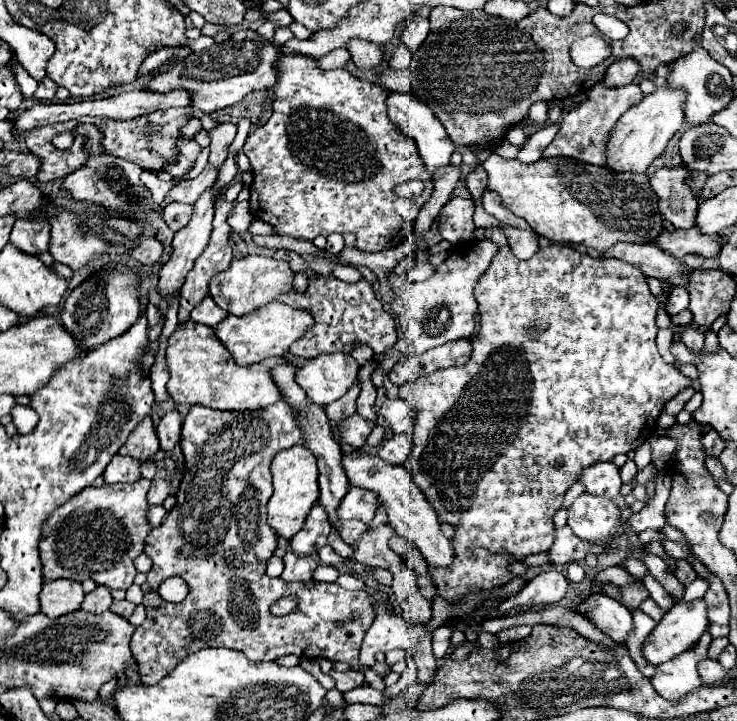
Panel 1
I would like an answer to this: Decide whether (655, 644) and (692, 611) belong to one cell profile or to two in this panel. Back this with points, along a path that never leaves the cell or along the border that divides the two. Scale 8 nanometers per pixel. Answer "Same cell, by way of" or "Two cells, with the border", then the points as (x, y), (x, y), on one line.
Same cell, by way of (675, 628)

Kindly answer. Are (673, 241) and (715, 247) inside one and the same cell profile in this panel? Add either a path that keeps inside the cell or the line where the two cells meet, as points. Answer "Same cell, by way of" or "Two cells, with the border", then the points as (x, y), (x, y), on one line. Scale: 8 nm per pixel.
Same cell, by way of (694, 243)

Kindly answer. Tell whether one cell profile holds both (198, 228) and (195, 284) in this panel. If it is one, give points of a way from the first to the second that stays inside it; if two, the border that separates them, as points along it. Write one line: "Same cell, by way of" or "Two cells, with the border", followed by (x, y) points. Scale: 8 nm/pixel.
Two cells, with the border (179, 294), (187, 274), (195, 265), (195, 260), (199, 259), (199, 256), (209, 245), (214, 218), (214, 203), (218, 195)

